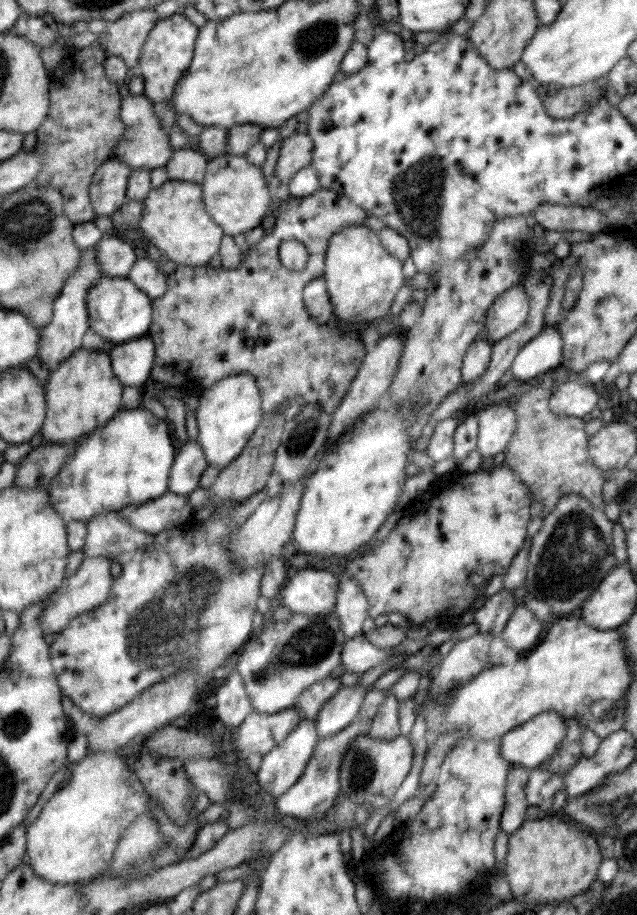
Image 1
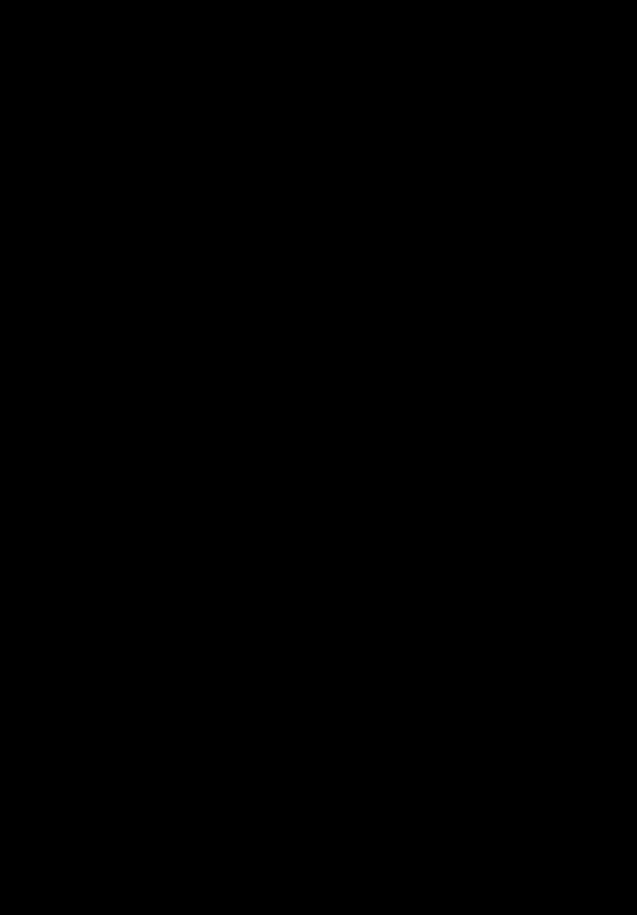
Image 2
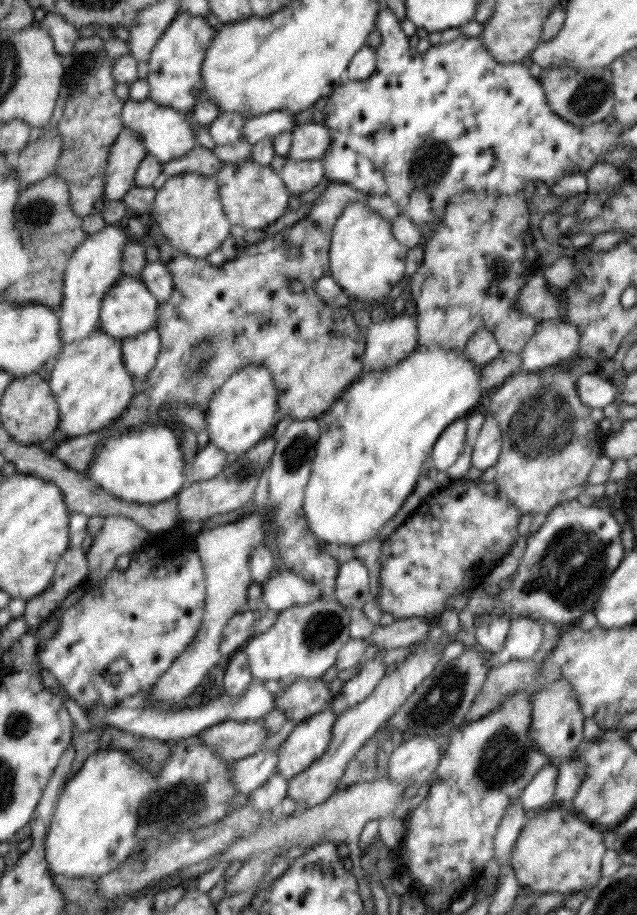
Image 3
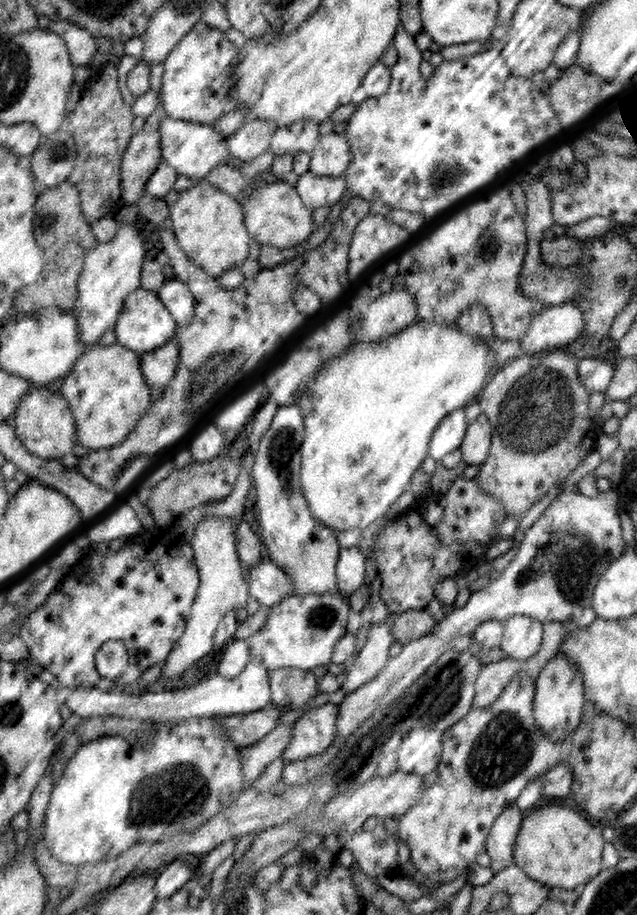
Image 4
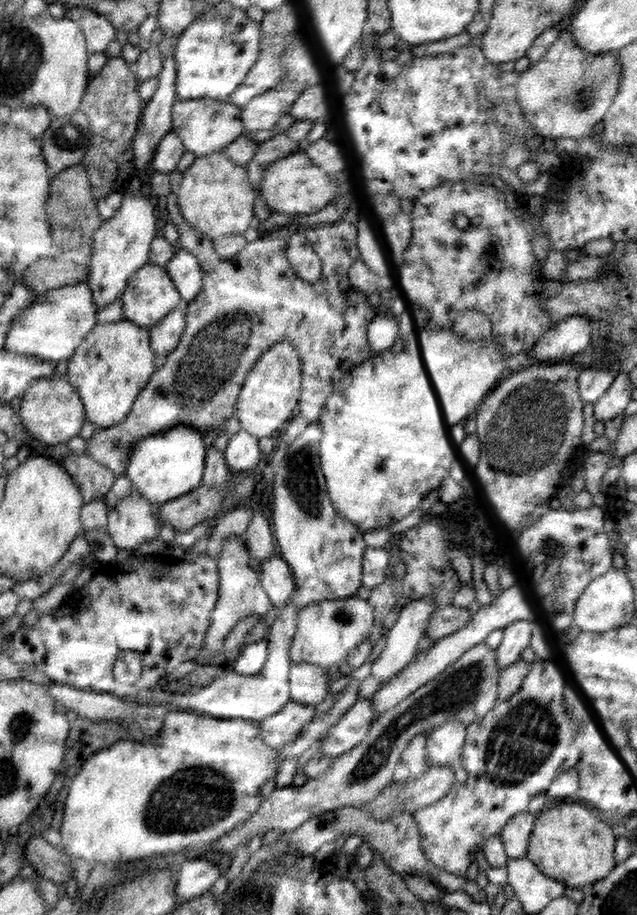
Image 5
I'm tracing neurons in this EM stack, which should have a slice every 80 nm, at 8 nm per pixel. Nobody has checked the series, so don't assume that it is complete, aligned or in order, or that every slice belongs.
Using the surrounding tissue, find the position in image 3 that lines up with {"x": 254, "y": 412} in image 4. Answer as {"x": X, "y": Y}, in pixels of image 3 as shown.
{"x": 269, "y": 432}

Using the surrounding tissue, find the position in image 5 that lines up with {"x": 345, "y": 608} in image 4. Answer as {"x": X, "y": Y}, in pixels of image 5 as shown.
{"x": 364, "y": 609}

